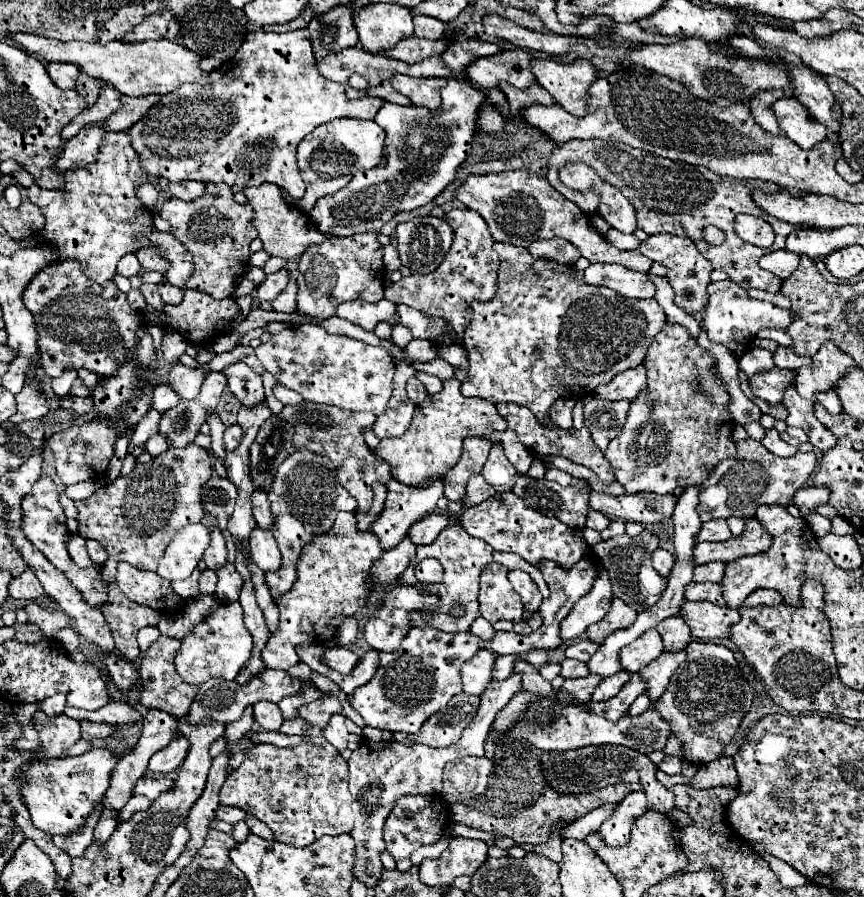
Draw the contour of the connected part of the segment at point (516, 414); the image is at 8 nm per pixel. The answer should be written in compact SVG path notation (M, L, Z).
M498 403L496 407L498 407L498 413L508 421L508 429L516 431L518 439L534 455L560 455L560 457L568 457L574 463L580 463L580 465L586 465L588 469L592 469L598 475L598 479L604 481L604 483L614 483L616 481L612 465L604 459L604 455L600 453L600 449L592 441L588 427L582 427L582 429L576 429L576 431L574 429L568 429L568 431L566 429L544 429L544 427L540 427L538 419L526 407L520 407L520 405L514 405L514 403Z

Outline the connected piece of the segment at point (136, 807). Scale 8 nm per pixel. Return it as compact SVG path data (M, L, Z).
M132 795L132 799L120 809L120 821L130 819L136 811L144 811L150 807L150 801L144 795Z

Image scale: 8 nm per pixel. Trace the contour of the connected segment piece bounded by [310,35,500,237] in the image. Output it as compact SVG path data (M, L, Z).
M464 35L456 37L448 51L442 55L444 63L450 67L452 77L441 89L442 107L438 111L428 111L424 107L400 107L392 103L384 103L376 115L376 123L386 131L384 145L384 161L380 167L372 171L364 171L354 175L348 187L336 191L330 197L322 197L316 201L310 219L320 233L350 237L356 233L380 231L394 213L412 211L436 199L448 183L454 181L460 163L466 161L472 135L474 121L480 103L484 101L482 89L468 83L466 67L474 63L474 59L496 55L500 47L496 43L482 43L478 39L466 39Z

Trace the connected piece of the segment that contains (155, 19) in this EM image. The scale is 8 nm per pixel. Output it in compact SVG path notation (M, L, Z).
M156 13L156 15L150 15L148 19L144 19L144 23L136 25L122 41L124 43L140 43L140 41L146 41L146 39L164 39L166 35L166 27L168 23L172 21L172 13Z

